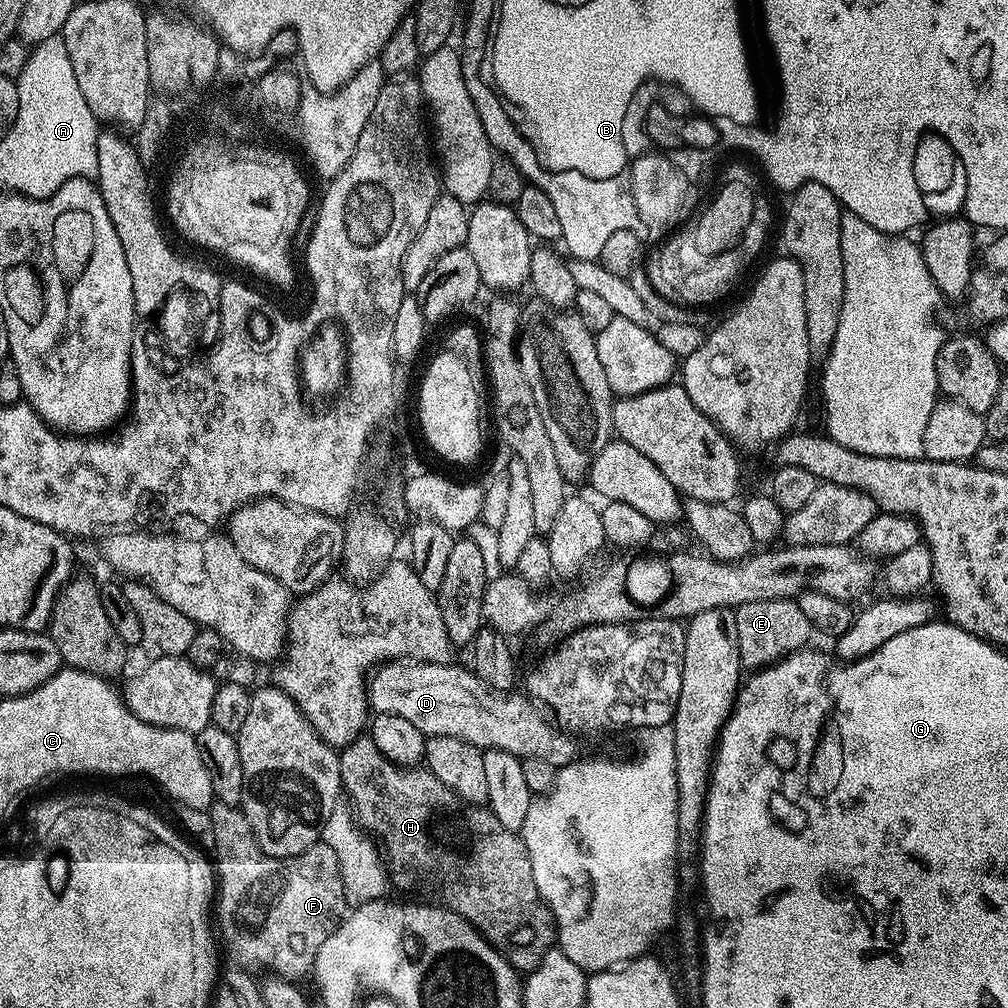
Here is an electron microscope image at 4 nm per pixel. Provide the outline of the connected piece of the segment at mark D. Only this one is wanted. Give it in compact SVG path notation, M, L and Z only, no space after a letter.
M385 662L367 681L368 707L373 713L398 714L398 718L407 718L422 730L425 738L462 738L462 742L470 742L470 746L481 750L504 750L529 761L545 760L555 766L571 764L577 759L576 744L572 741L575 739L553 726L549 717L527 695L491 691L476 677L475 671L459 668L458 664Z

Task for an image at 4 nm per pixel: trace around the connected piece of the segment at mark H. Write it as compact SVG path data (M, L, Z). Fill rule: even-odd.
M361 734L357 736L354 742L339 749L338 755L340 757L340 782L343 791L346 793L347 799L348 796L352 799L350 808L355 819L369 833L376 832L377 837L375 836L375 839L382 845L382 856L386 861L386 871L390 877L391 887L401 888L404 892L421 892L424 895L421 897L431 898L454 914L466 918L466 922L473 924L512 963L517 973L527 974L535 970L538 962L542 962L545 954L556 944L556 921L552 918L551 910L544 905L544 899L538 894L538 886L534 886L534 870L530 866L530 854L526 850L523 839L517 833L506 830L506 826L502 826L502 822L498 822L498 818L494 818L494 814L489 812L487 807L468 804L462 798L455 796L449 788L442 786L442 782L438 782L438 778L434 778L434 774L428 771L427 767L400 768L398 765L390 763L382 754L382 750L378 750L378 746L374 746L371 735Z

